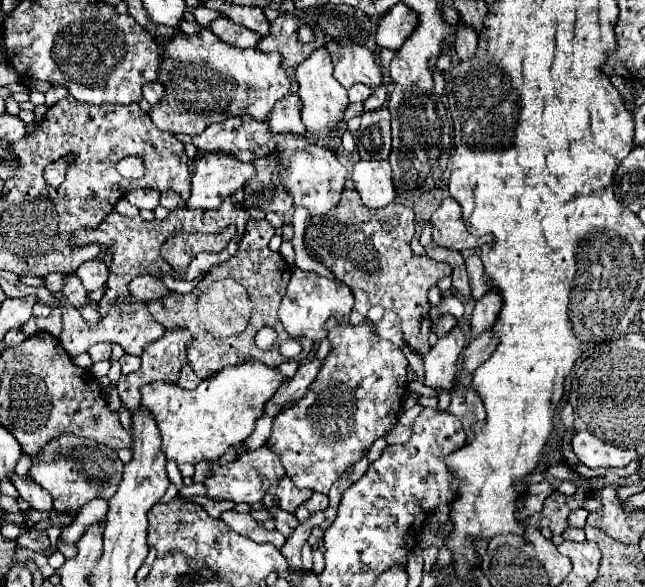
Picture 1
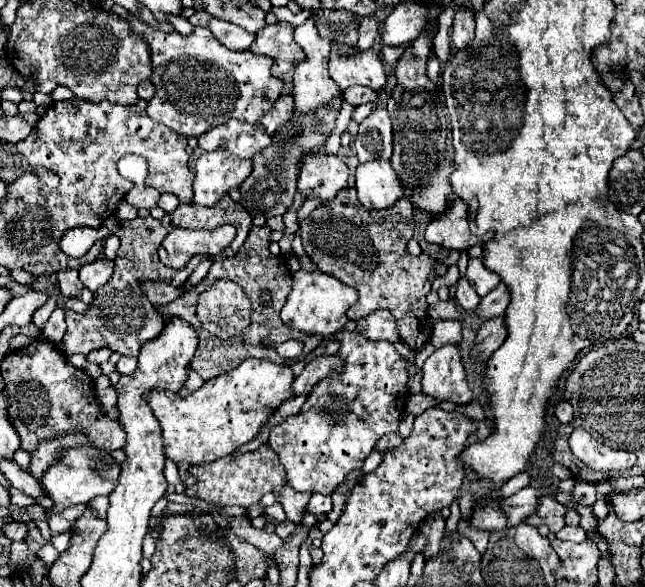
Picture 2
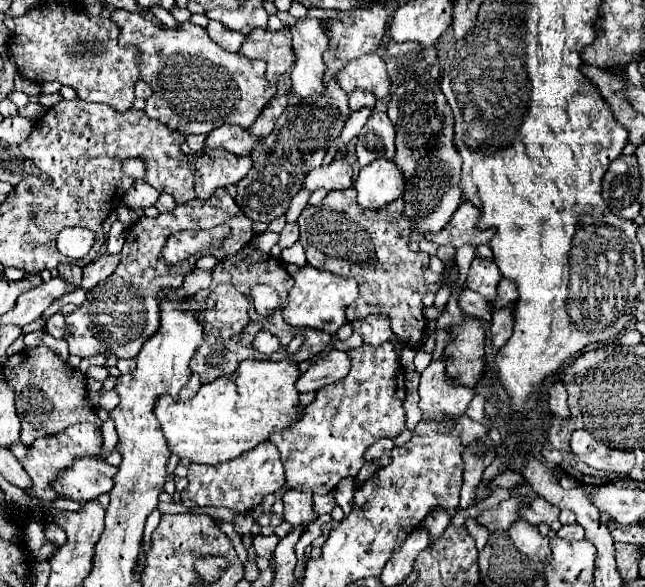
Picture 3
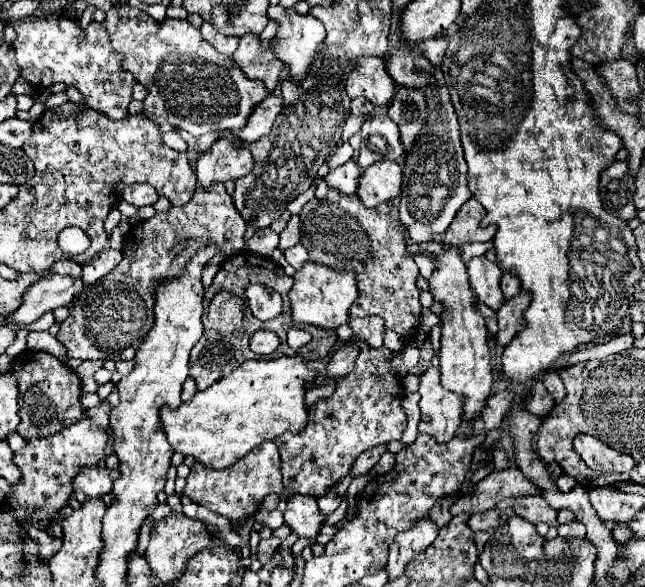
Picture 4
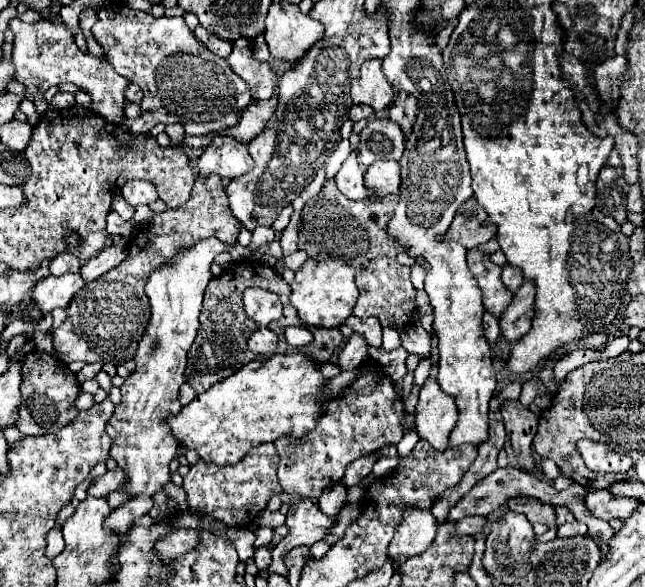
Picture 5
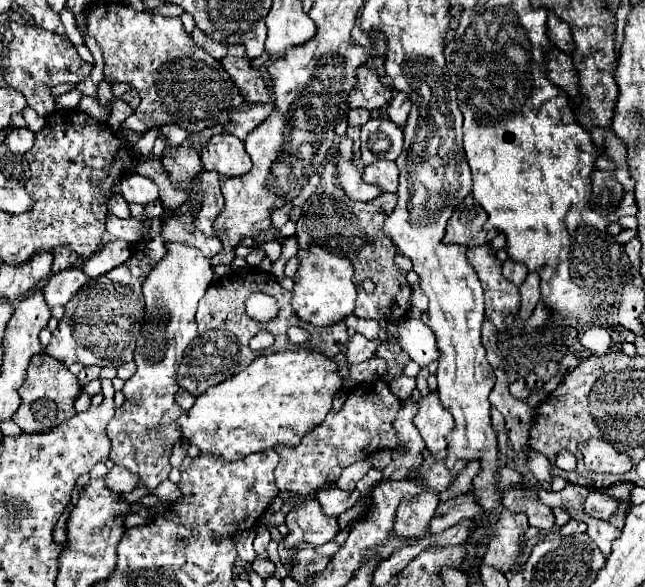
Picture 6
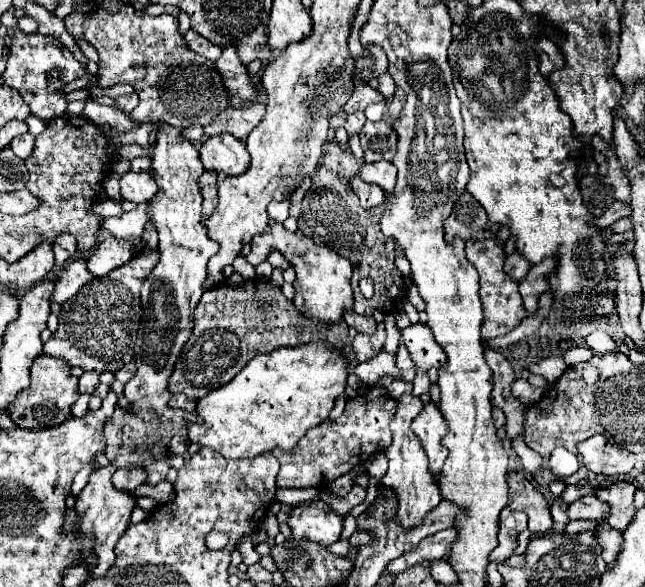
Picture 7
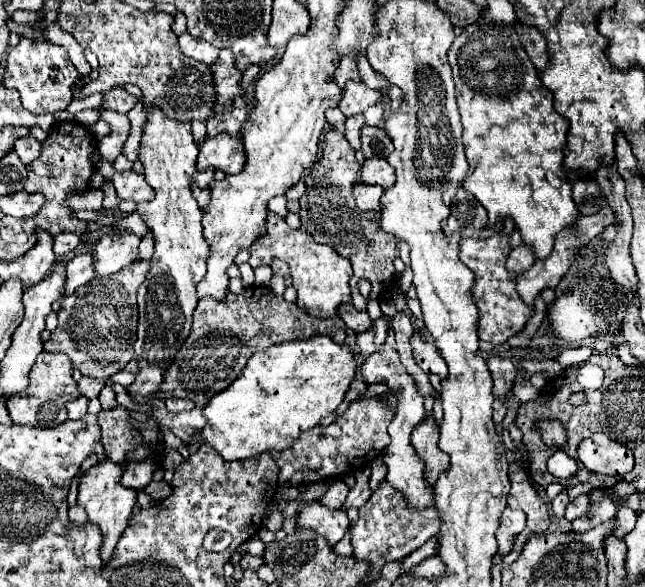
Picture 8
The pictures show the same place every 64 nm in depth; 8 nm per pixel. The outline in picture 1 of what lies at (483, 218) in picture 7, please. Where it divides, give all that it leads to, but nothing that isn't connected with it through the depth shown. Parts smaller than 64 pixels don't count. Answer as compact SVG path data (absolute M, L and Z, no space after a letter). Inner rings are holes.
M454 198L442 200L440 208L430 218L432 240L448 250L480 248L488 238L476 238L466 230L462 220L462 208Z

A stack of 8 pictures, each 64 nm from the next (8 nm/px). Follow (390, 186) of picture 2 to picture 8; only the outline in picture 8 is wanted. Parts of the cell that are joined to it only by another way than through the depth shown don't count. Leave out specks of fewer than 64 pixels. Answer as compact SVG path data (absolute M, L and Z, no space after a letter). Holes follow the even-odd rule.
M378 156L364 160L360 176L362 176L362 182L364 182L364 184L378 184L378 186L382 186L384 190L394 184L392 166L390 166L384 158L378 158Z

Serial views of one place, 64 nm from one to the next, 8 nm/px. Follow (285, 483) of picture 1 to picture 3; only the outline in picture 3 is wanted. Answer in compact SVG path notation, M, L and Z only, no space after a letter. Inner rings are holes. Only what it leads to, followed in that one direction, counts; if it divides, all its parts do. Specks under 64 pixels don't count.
M288 490L284 494L284 520L290 522L294 528L308 528L316 520L316 512L312 508L312 494L310 492L296 492Z

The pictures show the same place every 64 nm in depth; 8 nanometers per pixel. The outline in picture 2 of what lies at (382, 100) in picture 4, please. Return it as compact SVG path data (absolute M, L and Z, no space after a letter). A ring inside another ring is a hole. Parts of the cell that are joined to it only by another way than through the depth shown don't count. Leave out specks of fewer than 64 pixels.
M334 46L330 54L330 76L342 88L350 88L354 84L368 86L376 92L386 86L386 66L380 56L370 50L362 54L348 56L348 46Z

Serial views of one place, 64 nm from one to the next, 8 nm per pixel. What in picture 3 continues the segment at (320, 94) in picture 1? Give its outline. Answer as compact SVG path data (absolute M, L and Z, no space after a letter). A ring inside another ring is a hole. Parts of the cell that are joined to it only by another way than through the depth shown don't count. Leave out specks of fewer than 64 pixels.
M300 18L294 26L290 26L290 32L296 56L290 72L292 90L302 100L308 100L314 92L324 92L322 76L326 64L322 60L322 54L328 50L328 36L324 34L320 20L316 18Z

